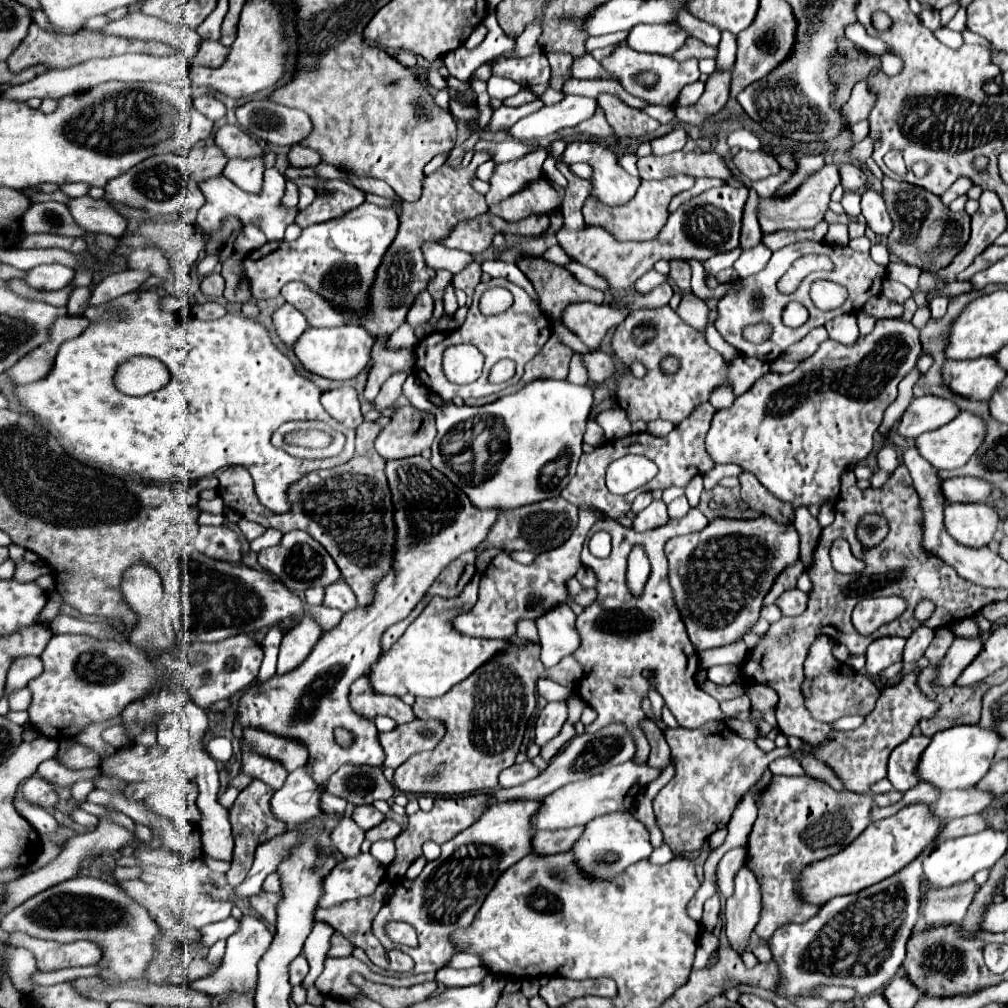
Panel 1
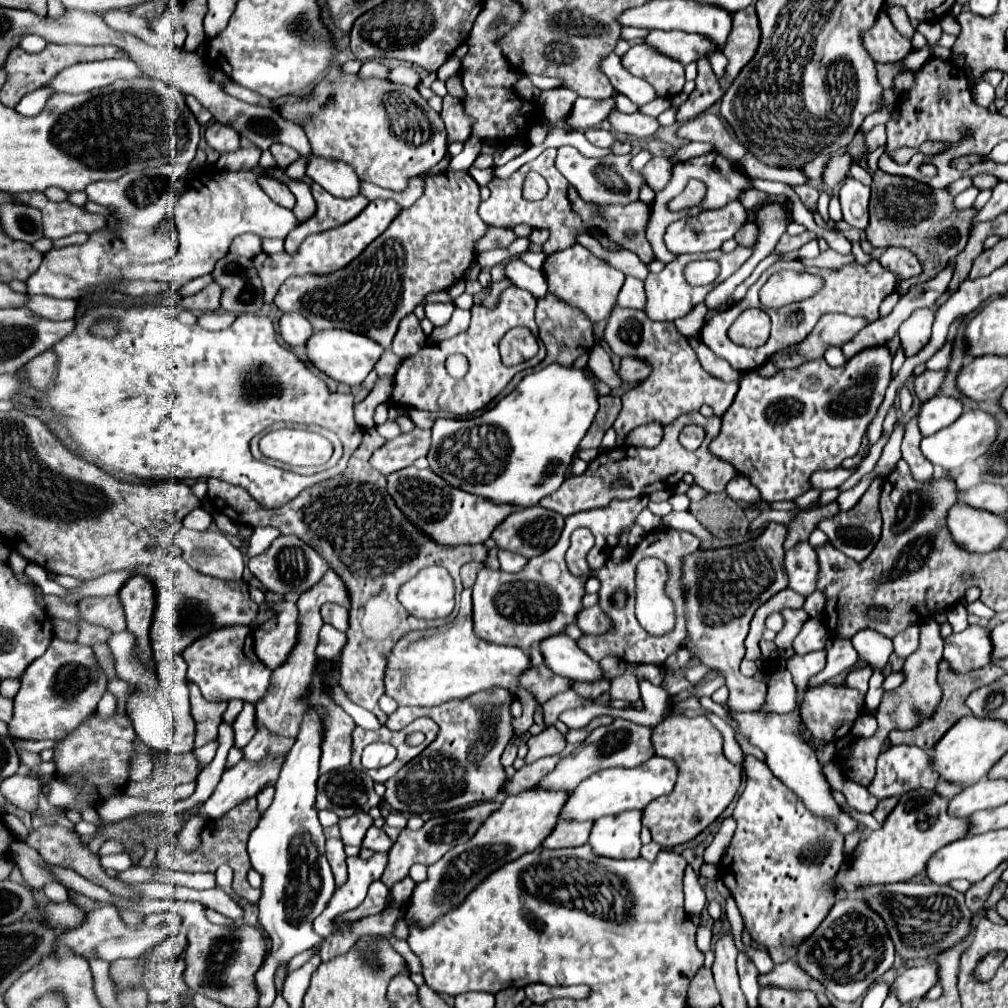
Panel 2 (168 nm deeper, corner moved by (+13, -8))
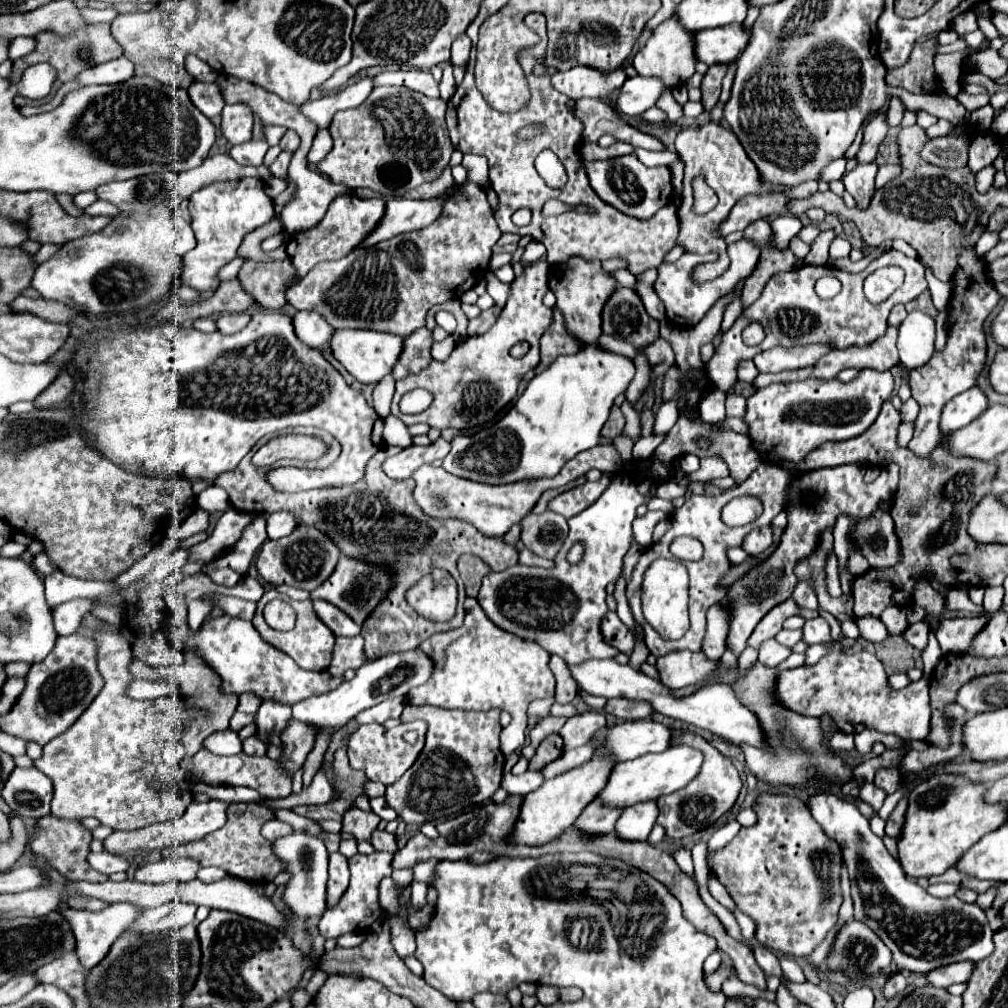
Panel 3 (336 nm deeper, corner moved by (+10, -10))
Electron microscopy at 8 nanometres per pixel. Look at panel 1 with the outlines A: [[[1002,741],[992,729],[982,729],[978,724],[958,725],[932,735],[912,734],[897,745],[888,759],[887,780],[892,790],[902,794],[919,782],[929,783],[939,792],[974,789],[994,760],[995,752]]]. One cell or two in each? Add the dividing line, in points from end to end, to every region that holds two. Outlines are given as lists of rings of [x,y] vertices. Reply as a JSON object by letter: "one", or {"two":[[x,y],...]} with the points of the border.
{"A":{"two":[[930,737],[914,769],[914,774],[920,781]]}}

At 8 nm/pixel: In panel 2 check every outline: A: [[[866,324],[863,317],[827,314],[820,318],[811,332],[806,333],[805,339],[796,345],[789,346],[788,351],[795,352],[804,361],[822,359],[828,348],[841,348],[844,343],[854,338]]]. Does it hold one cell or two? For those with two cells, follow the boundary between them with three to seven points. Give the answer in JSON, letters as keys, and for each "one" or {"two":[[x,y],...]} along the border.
{"A":"one"}

